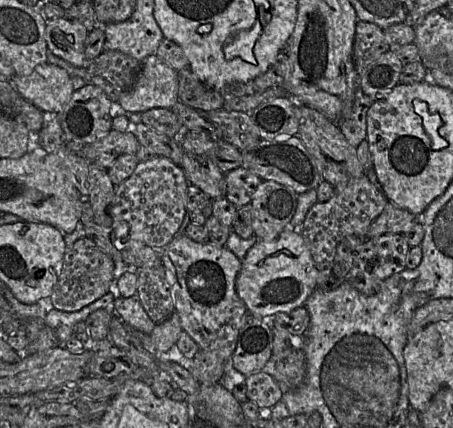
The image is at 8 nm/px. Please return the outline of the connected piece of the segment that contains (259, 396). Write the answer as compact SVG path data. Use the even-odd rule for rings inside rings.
M261 371L249 375L246 379L247 398L260 409L271 409L282 401L279 383L268 373Z

